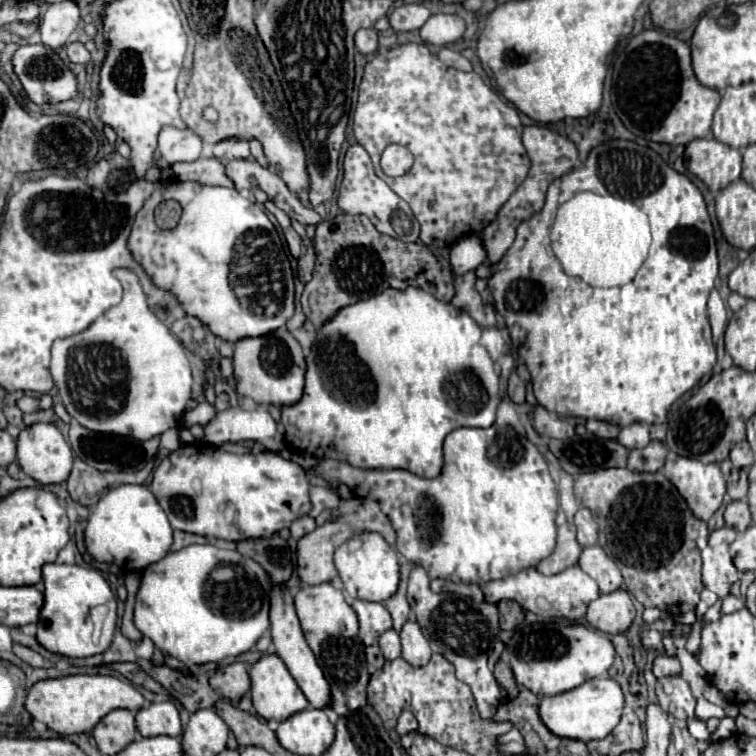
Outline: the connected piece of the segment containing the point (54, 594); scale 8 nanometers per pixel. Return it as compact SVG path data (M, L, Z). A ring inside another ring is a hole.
M44 564L44 606L36 622L38 642L56 654L68 658L82 658L102 653L101 635L111 621L116 622L117 597L112 594L108 582L94 568L82 568L78 564Z

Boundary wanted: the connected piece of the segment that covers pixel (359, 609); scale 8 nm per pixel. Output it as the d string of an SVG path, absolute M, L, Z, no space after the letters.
M354 600L352 608L358 614L360 620L360 640L366 646L378 644L378 638L382 632L392 628L392 620L388 610L382 602L366 602L366 600Z

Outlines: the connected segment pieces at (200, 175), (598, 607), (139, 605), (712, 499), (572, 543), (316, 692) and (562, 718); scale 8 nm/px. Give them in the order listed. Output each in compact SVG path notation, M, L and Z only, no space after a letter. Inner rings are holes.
M198 158L196 162L190 164L174 164L172 166L176 180L180 182L198 182L198 184L208 184L208 186L228 186L232 188L232 182L224 174L224 164L220 164L216 158Z
M616 590L610 594L600 594L596 600L592 600L592 604L588 604L586 620L604 634L620 634L630 628L634 614L634 604L628 592Z
M192 544L186 546L178 552L168 552L168 556L164 556L164 560L158 560L156 564L150 564L144 572L142 572L142 580L140 580L140 588L136 594L136 606L134 606L134 624L136 628L150 638L156 648L160 648L164 654L174 656L178 660L182 660L184 664L206 664L206 662L222 662L224 658L236 658L244 652L248 652L256 640L264 634L264 630L268 628L268 612L266 608L262 608L256 616L252 618L228 618L226 614L214 612L202 596L202 586L204 580L208 578L208 574L218 566L218 564L244 564L244 556L240 556L234 550L222 550L216 548L212 544Z
M678 456L676 460L668 460L660 472L678 488L696 518L710 520L722 506L726 480L718 464L702 464L698 460Z
M564 524L558 528L558 542L556 542L556 550L544 558L536 570L540 574L552 576L556 572L562 572L564 568L570 568L574 564L578 564L578 556L582 552L582 546L576 542L576 528L574 524Z
M272 584L272 596L270 596L270 632L272 632L272 642L276 648L276 654L284 660L284 664L288 666L288 670L292 672L294 680L300 684L304 696L308 698L308 702L314 708L326 708L330 702L330 688L328 682L320 670L320 666L316 664L316 658L312 654L312 650L308 648L304 634L300 630L300 622L294 610L294 600L290 590L284 584Z
M592 678L592 680L586 680L582 686L562 692L558 696L542 698L538 712L546 728L550 732L556 732L556 736L588 742L588 740L602 740L614 730L614 726L620 722L622 706L624 706L624 696L616 680Z

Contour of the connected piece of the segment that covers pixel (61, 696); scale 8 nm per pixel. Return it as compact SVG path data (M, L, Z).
M74 674L64 678L38 680L26 692L26 710L34 720L44 722L58 734L78 734L92 730L96 722L116 708L138 712L144 706L144 696L132 682L102 674Z

